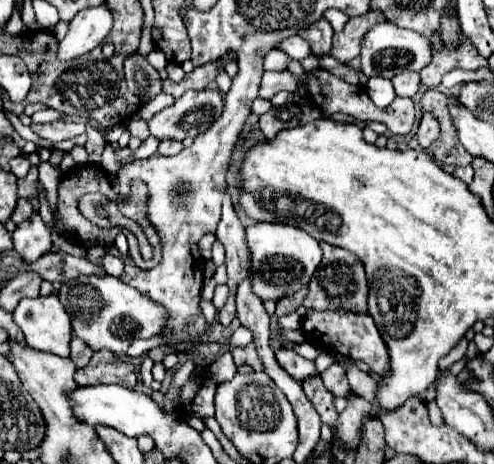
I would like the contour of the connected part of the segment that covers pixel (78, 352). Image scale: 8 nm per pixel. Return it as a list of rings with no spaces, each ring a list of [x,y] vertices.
[[[73,337],[73,341],[71,341],[71,355],[69,355],[69,357],[71,357],[71,359],[75,361],[75,365],[81,369],[81,367],[85,367],[85,365],[91,361],[93,349],[87,347],[87,343],[83,343],[81,339]]]

